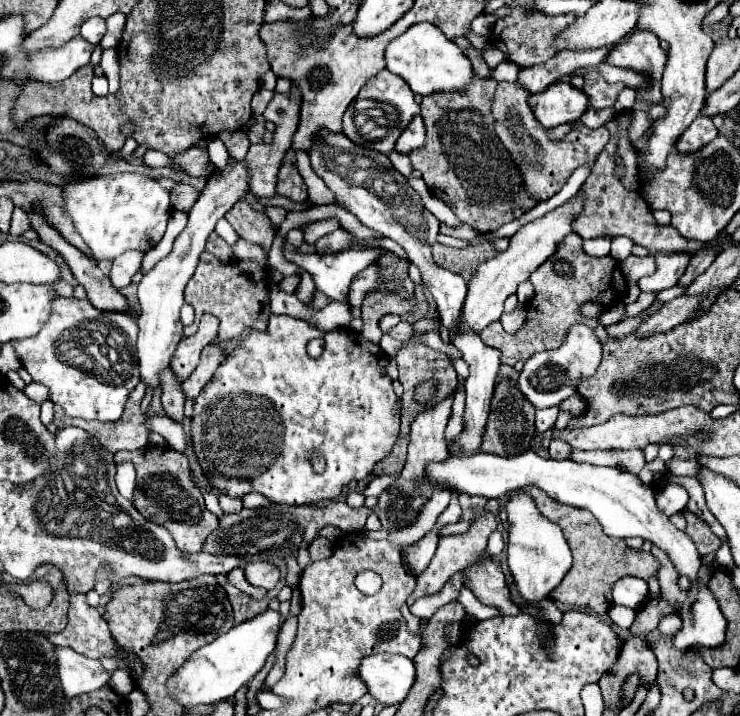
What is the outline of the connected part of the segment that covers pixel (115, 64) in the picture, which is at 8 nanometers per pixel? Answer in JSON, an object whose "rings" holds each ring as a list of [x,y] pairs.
{"rings":[[[115,48],[103,50],[101,68],[103,68],[103,72],[105,72],[107,80],[109,80],[109,94],[117,96],[119,94],[119,60],[117,60]]]}

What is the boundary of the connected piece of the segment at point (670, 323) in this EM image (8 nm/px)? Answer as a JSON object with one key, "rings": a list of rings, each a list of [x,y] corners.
{"rings":[[[695,296],[673,298],[673,300],[665,302],[657,312],[653,312],[647,318],[643,318],[633,334],[637,338],[647,338],[647,336],[653,336],[653,334],[669,332],[675,326],[679,326],[685,320],[689,320],[697,312],[699,304],[701,304],[701,300],[695,298]]]}

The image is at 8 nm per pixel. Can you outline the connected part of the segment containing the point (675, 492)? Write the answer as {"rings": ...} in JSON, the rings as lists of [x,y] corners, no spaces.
{"rings":[[[667,482],[661,490],[661,494],[657,496],[657,508],[665,514],[665,516],[673,516],[685,510],[687,506],[687,490],[681,484],[675,482]]]}

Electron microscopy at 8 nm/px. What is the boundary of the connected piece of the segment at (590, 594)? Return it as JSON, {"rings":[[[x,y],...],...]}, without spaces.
{"rings":[[[527,486],[527,488],[523,488],[523,492],[527,492],[535,500],[537,508],[545,512],[545,518],[549,518],[551,522],[557,522],[561,526],[561,530],[567,538],[567,544],[573,552],[573,566],[567,572],[567,576],[561,580],[559,588],[555,592],[551,592],[551,596],[549,596],[551,600],[563,602],[575,610],[605,614],[609,610],[609,606],[613,604],[613,600],[611,600],[613,582],[617,582],[623,576],[637,576],[637,578],[649,580],[651,574],[657,574],[659,564],[651,556],[651,552],[631,550],[625,544],[625,540],[615,540],[615,538],[605,536],[601,526],[597,524],[595,516],[587,514],[585,508],[559,504],[557,500],[549,498],[543,490],[539,490],[535,486]]]}

